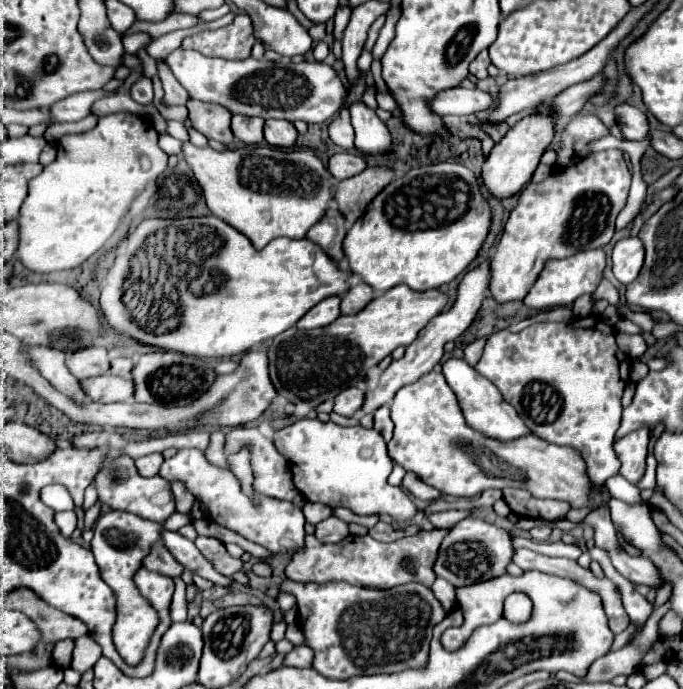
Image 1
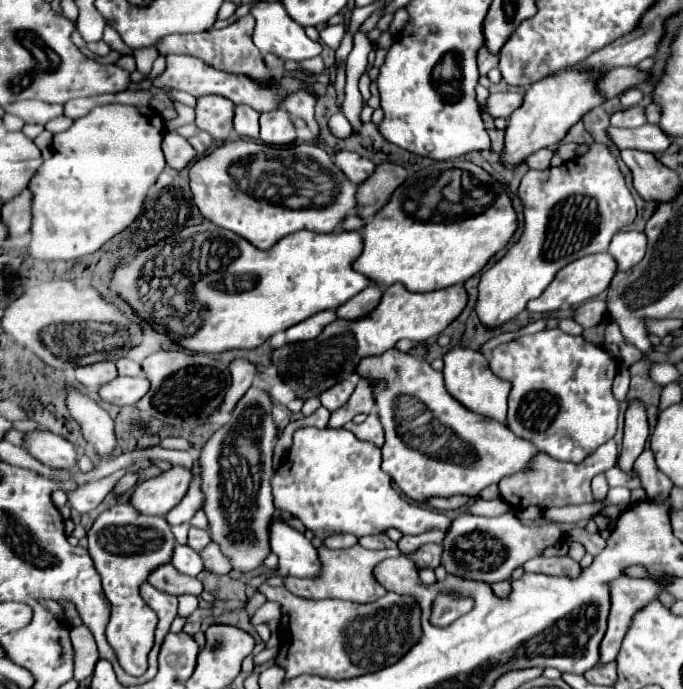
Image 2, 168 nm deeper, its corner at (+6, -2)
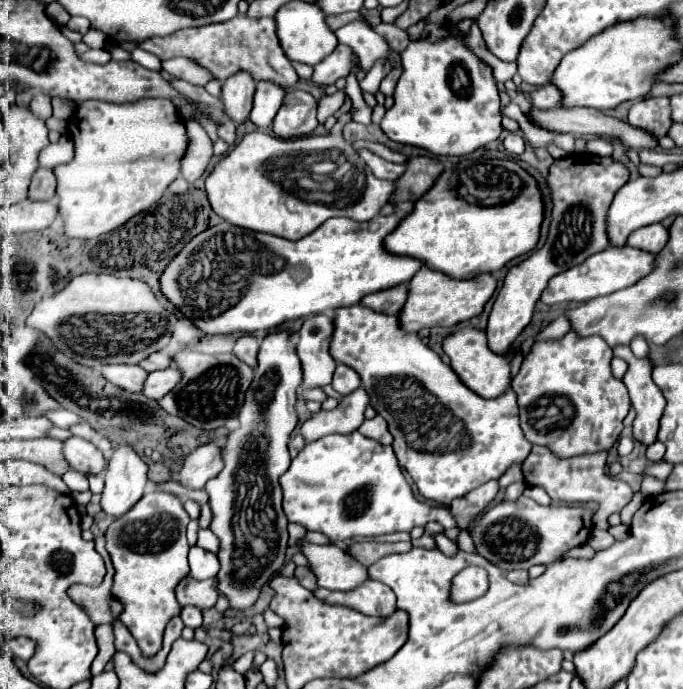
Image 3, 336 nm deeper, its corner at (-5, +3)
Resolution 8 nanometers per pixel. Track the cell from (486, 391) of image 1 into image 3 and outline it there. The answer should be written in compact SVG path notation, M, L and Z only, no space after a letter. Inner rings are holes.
M456 327L448 337L442 341L442 351L450 359L450 367L460 377L460 381L478 393L484 399L494 399L502 395L510 385L510 365L506 357L492 353L486 345L486 333L476 327Z

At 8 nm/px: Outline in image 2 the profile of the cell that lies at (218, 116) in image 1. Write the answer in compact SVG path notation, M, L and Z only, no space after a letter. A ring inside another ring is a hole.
M201 96L195 106L195 126L223 142L233 132L233 108L235 104L223 96Z

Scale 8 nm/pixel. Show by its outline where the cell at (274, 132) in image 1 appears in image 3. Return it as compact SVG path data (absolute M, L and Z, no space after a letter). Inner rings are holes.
M300 89L288 91L278 115L274 117L274 133L284 139L312 133L318 125L316 105L318 101L310 93Z

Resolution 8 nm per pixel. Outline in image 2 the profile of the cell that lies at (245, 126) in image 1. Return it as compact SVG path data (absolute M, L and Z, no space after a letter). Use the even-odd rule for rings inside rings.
M235 106L235 132L243 138L259 138L259 114L249 106Z

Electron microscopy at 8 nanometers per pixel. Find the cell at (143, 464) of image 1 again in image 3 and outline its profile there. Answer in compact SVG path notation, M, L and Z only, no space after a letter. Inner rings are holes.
M120 446L108 461L106 487L102 493L102 511L118 517L130 511L144 495L148 483L146 463L128 446Z

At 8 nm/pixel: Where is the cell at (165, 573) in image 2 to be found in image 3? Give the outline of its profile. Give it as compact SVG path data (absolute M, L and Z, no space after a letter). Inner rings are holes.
M186 577L178 587L176 587L176 597L178 603L184 605L194 605L198 609L210 609L216 605L218 591L214 587L214 579L206 581L196 581L192 577Z

